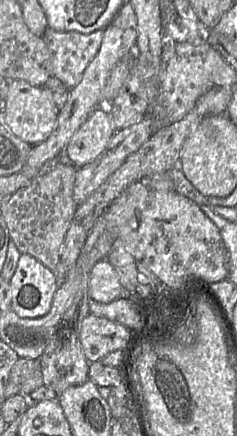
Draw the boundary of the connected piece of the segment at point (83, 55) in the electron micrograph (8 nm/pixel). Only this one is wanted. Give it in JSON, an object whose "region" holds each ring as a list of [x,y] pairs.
{"region":[[[47,27],[41,36],[50,53],[52,76],[71,89],[81,82],[85,69],[100,50],[104,30],[84,34]]]}

